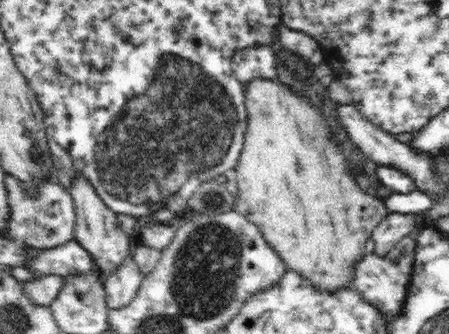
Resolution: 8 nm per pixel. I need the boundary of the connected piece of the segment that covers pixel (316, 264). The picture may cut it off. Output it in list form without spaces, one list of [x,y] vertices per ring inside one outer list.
[[[257,77],[246,84],[244,103],[247,126],[234,168],[238,195],[233,209],[259,228],[267,243],[285,262],[288,271],[297,271],[320,292],[337,294],[339,290],[351,289],[355,264],[363,254],[367,254],[367,238],[372,236],[381,219],[391,214],[382,194],[373,198],[357,185],[351,175],[351,170],[355,170],[355,164],[351,164],[353,160],[345,158],[340,145],[331,137],[324,111],[311,104],[307,97],[280,83],[275,84],[273,79]]]

